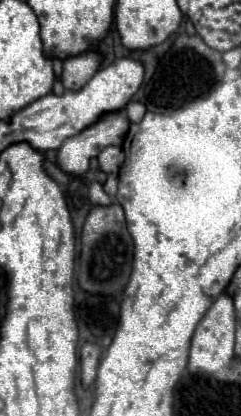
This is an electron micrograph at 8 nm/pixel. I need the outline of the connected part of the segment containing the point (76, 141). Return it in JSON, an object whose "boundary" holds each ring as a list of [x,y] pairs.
{"boundary":[[[124,111],[104,113],[96,123],[64,141],[58,149],[58,165],[72,175],[84,173],[88,169],[88,161],[104,147],[122,145],[128,129],[130,121]]]}

